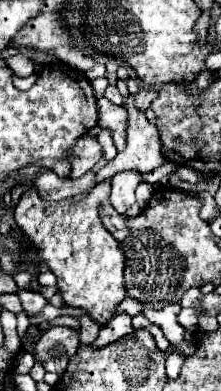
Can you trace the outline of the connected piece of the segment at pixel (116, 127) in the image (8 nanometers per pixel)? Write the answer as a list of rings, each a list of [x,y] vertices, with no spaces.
[[[97,98],[99,104],[99,128],[109,130],[113,134],[113,142],[121,152],[125,148],[125,130],[127,130],[127,110],[125,106],[117,106],[107,98]]]

